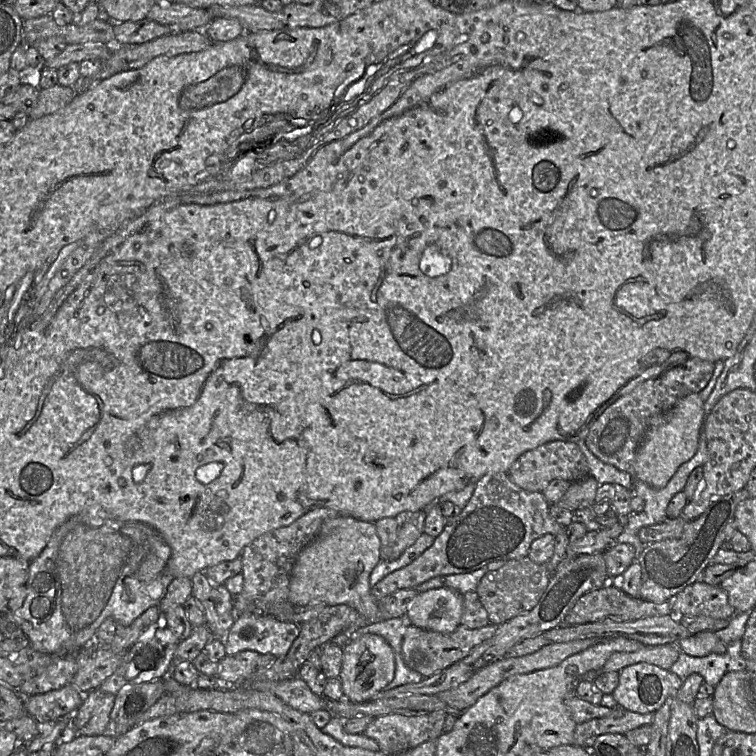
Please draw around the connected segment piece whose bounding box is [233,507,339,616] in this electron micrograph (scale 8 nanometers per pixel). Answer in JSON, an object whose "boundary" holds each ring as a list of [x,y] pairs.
{"boundary":[[[315,508],[288,526],[266,532],[244,547],[240,555],[243,590],[233,597],[235,615],[263,613],[269,605],[288,600],[291,571],[298,552],[318,534],[322,524],[339,513],[329,508]]]}

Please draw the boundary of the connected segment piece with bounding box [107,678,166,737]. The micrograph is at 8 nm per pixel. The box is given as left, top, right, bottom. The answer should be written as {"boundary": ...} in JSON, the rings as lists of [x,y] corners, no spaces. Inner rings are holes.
{"boundary":[[[164,678],[124,686],[115,696],[107,734],[118,737],[137,726],[141,715],[165,693]]]}

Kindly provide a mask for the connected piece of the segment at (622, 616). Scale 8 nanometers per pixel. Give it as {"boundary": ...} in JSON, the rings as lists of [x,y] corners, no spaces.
{"boundary":[[[613,583],[582,595],[561,625],[577,625],[603,619],[632,621],[649,616],[664,616],[672,612],[668,601],[654,603],[633,598]]]}

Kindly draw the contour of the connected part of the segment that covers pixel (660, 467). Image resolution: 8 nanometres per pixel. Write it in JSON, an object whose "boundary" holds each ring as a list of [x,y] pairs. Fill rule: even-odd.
{"boundary":[[[693,393],[680,399],[670,410],[655,416],[636,451],[634,477],[652,488],[663,488],[679,466],[696,453],[703,415],[704,402],[699,393]]]}

